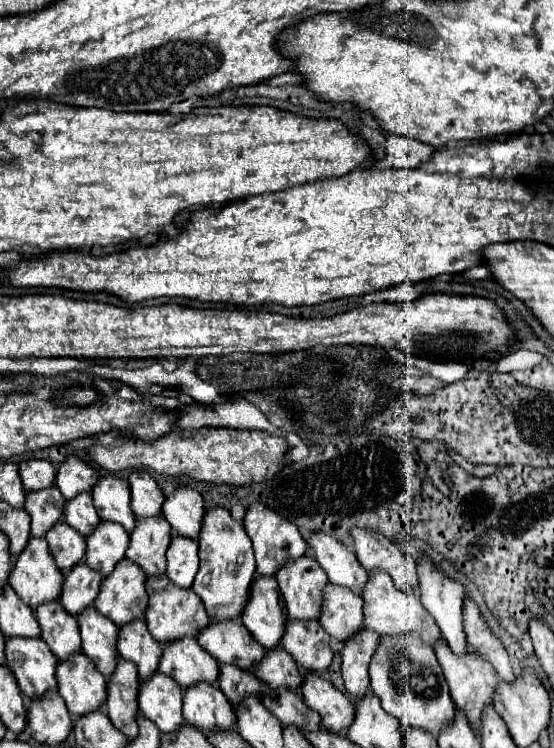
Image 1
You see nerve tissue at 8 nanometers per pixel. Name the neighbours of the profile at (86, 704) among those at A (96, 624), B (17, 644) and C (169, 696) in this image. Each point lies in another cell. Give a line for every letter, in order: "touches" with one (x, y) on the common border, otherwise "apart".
A: touches (94, 664)
B: touches (55, 676)
C: apart

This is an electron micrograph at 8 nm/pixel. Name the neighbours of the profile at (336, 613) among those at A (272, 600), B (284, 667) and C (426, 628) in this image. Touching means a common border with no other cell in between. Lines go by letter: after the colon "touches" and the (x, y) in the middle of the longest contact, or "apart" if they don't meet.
A: apart
B: apart
C: touches (362, 610)

